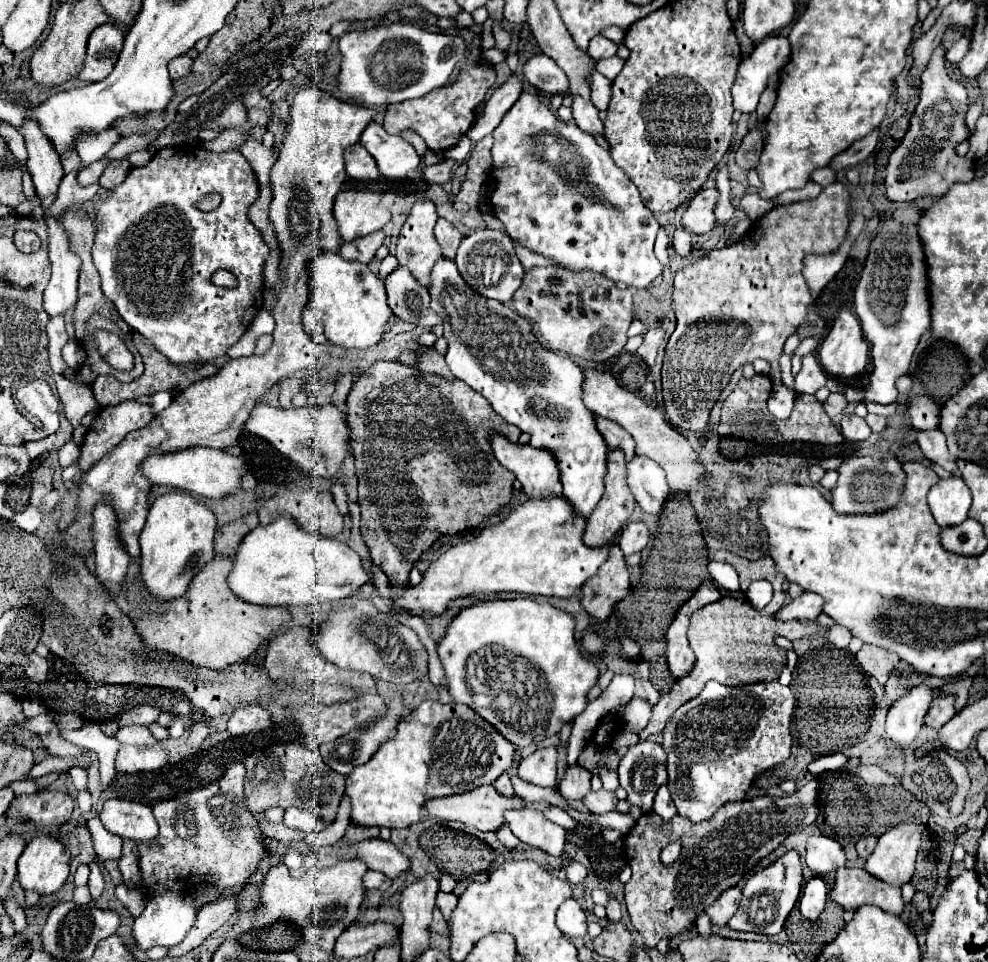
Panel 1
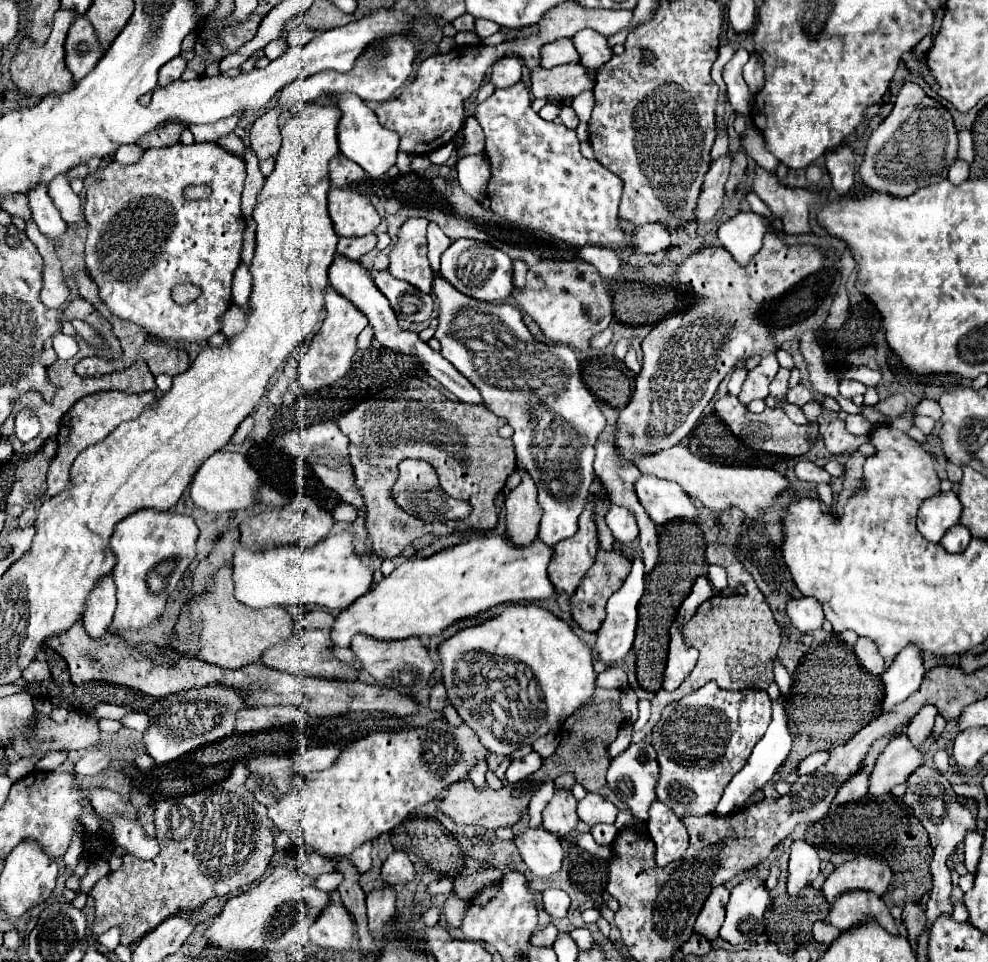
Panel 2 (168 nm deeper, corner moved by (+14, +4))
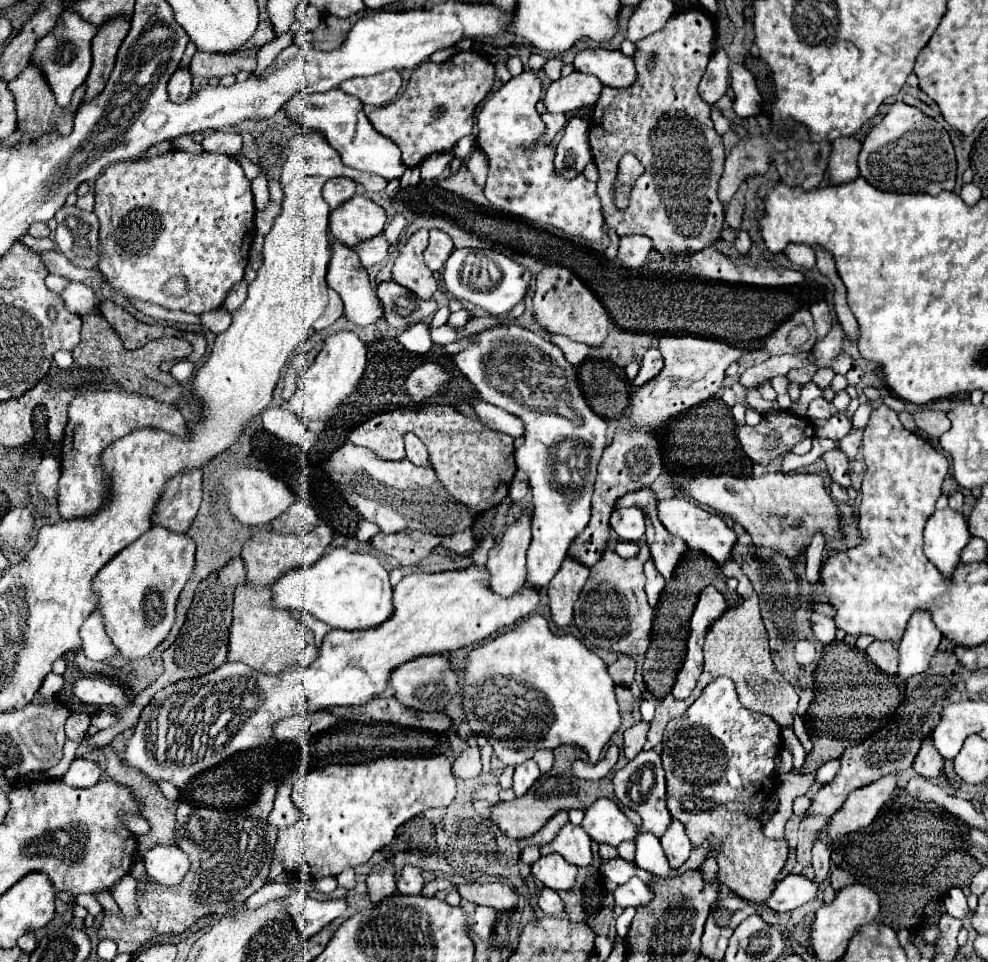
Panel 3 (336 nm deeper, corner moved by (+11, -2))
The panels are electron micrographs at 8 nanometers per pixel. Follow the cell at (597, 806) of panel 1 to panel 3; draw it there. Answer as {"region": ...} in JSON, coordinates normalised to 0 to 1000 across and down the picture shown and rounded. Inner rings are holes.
{"region":[[[606,830],[592,842],[588,861],[606,877],[627,879],[633,873],[643,873],[645,863],[641,854],[624,840],[620,832]]]}

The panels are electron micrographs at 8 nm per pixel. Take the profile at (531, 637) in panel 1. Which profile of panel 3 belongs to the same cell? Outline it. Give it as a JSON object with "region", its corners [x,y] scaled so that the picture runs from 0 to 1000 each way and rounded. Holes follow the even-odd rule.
{"region":[[[539,638],[535,640],[535,644],[527,644],[525,649],[519,651],[519,655],[513,655],[509,657],[507,661],[503,661],[501,665],[493,665],[491,669],[487,669],[485,674],[477,676],[473,688],[471,688],[471,713],[469,713],[469,736],[471,736],[471,742],[473,742],[473,748],[475,748],[475,755],[479,761],[483,761],[485,765],[491,765],[495,769],[495,773],[499,775],[501,780],[501,786],[511,794],[511,796],[525,796],[529,794],[531,790],[539,788],[539,784],[548,778],[558,778],[562,780],[564,775],[584,775],[588,780],[594,782],[594,788],[596,792],[604,792],[606,786],[608,786],[608,780],[612,778],[612,773],[616,771],[616,767],[624,761],[624,757],[629,755],[629,742],[627,742],[627,734],[624,734],[624,728],[622,728],[622,709],[620,705],[616,703],[614,699],[614,692],[612,688],[598,676],[592,674],[592,669],[588,665],[584,665],[582,661],[578,659],[570,659],[570,661],[562,661],[556,657],[556,651],[554,651],[554,644],[546,638]]]}

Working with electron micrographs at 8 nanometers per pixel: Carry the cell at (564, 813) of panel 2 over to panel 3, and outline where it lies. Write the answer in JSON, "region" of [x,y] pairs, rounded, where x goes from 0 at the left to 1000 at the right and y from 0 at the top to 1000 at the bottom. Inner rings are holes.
{"region":[[[574,857],[566,865],[562,875],[548,881],[548,890],[559,886],[566,886],[576,898],[582,898],[582,900],[596,900],[600,896],[598,871],[596,871],[596,867],[592,867],[592,863],[588,859]]]}

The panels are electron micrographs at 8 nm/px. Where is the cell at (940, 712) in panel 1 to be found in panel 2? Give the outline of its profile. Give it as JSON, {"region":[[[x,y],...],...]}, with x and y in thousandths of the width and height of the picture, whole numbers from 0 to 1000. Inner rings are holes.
{"region":[[[937,732],[931,736],[931,740],[923,746],[923,751],[917,757],[917,763],[921,765],[923,773],[929,775],[945,757],[945,744],[947,744],[947,736],[943,732]]]}

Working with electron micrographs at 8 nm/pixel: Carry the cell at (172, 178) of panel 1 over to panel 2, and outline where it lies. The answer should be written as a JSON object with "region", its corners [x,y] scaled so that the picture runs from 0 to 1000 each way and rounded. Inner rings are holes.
{"region":[[[209,148],[209,150],[174,150],[174,152],[166,152],[166,154],[152,154],[146,158],[146,162],[138,168],[138,170],[121,170],[117,166],[111,166],[101,179],[99,185],[95,185],[87,198],[87,210],[85,210],[85,227],[89,233],[89,245],[87,245],[87,281],[93,287],[93,291],[99,297],[99,308],[101,312],[111,320],[111,324],[123,333],[132,333],[136,337],[140,337],[152,351],[156,353],[176,353],[176,356],[188,356],[188,358],[209,358],[209,353],[225,343],[225,335],[223,331],[227,328],[227,324],[235,318],[235,285],[243,274],[243,262],[245,262],[245,241],[247,241],[247,227],[243,220],[243,204],[245,204],[245,193],[247,193],[247,185],[249,185],[249,175],[247,175],[247,166],[243,162],[233,160],[231,156],[227,156],[225,152],[217,150],[217,148]],[[192,191],[211,191],[215,193],[215,204],[209,208],[198,208],[198,210],[190,210],[184,206],[184,200],[188,193]],[[178,295],[198,295],[204,299],[202,310],[198,310],[196,314],[192,314],[190,318],[178,316],[172,310],[172,301]]]}

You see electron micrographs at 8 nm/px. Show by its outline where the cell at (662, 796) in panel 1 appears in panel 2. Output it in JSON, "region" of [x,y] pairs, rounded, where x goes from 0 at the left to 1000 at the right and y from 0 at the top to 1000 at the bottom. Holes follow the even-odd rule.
{"region":[[[662,832],[662,836],[658,836],[656,846],[658,850],[654,854],[654,861],[664,877],[664,898],[674,900],[692,888],[696,879],[696,865],[686,848],[678,844],[678,840],[668,832]]]}

